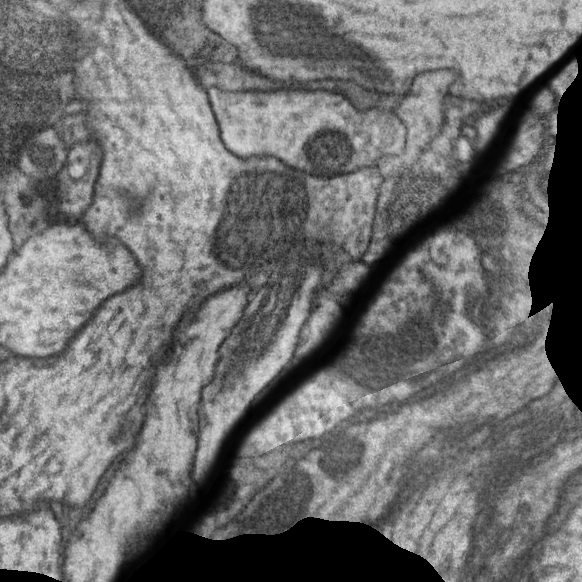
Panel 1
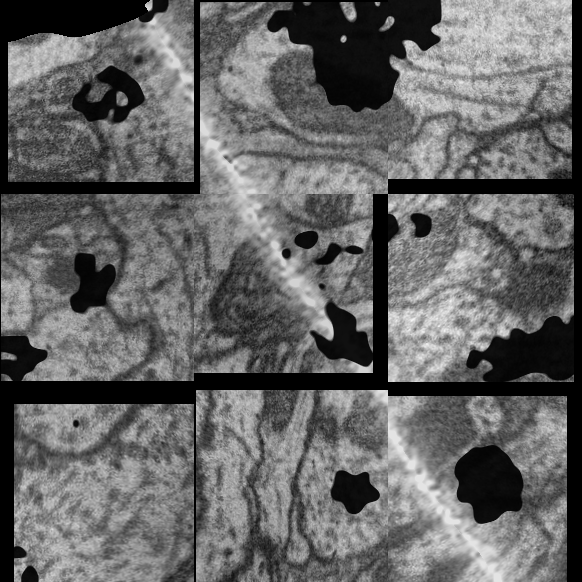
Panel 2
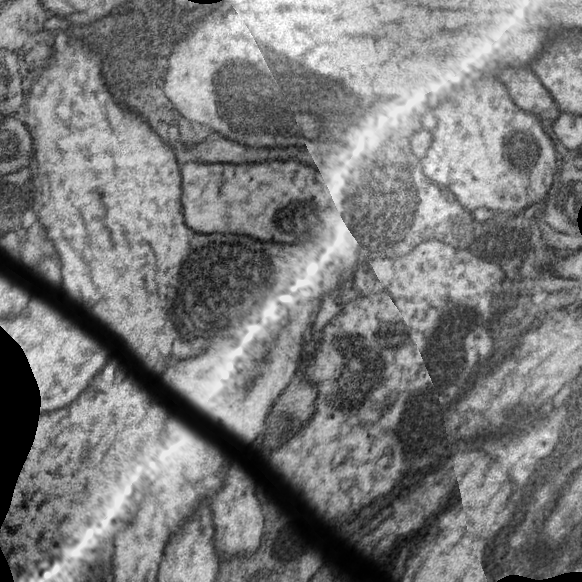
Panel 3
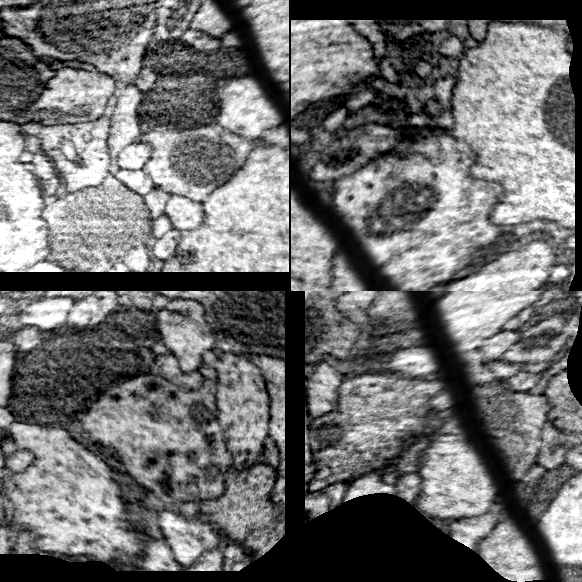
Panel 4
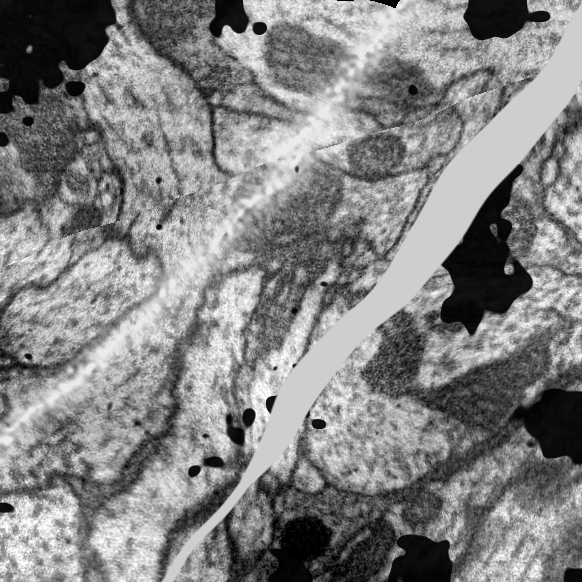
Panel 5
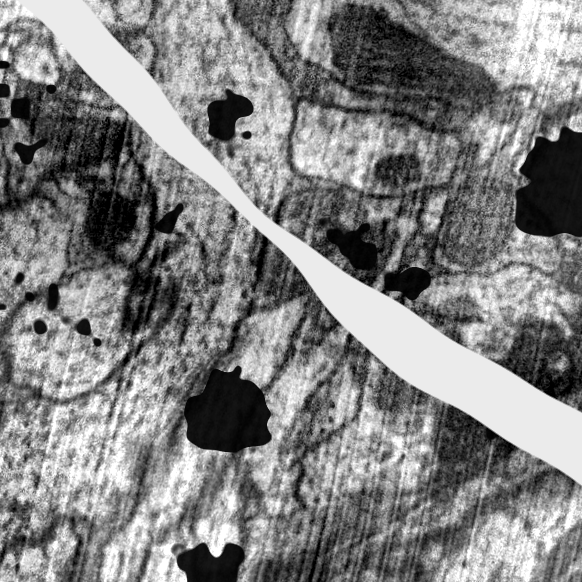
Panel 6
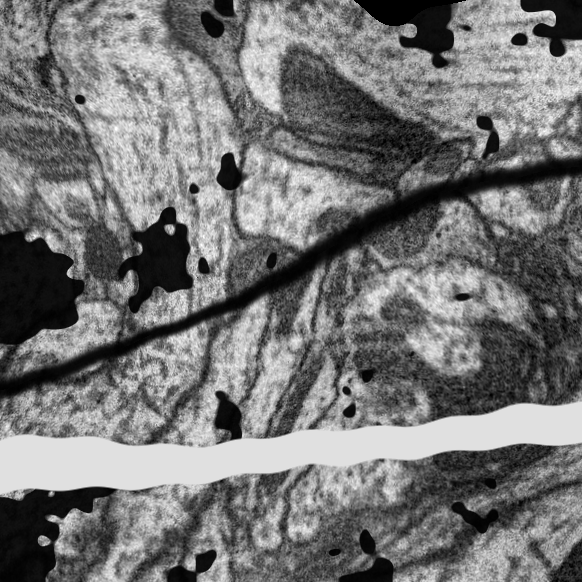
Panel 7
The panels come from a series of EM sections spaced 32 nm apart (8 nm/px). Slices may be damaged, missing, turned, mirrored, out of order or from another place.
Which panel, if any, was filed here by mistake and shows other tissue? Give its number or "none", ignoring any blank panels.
4

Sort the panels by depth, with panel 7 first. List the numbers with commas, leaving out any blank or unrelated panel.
7, 6, 3, 2, 5, 1

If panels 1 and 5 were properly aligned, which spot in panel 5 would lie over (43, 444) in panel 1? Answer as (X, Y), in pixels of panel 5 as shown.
(52, 426)

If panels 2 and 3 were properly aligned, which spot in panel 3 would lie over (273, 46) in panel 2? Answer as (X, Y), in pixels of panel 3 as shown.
(218, 53)

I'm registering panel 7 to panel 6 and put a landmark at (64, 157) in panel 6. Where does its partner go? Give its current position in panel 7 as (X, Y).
(44, 176)

